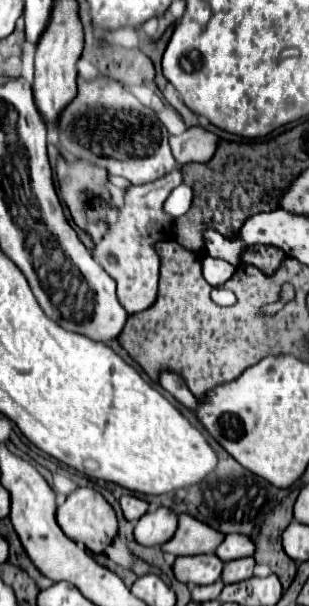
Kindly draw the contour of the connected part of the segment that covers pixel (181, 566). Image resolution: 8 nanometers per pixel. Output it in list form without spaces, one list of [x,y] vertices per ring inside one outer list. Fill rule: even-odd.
[[[213,553],[197,557],[177,557],[173,563],[175,579],[181,583],[209,585],[221,579],[221,571],[223,571],[223,561]]]

